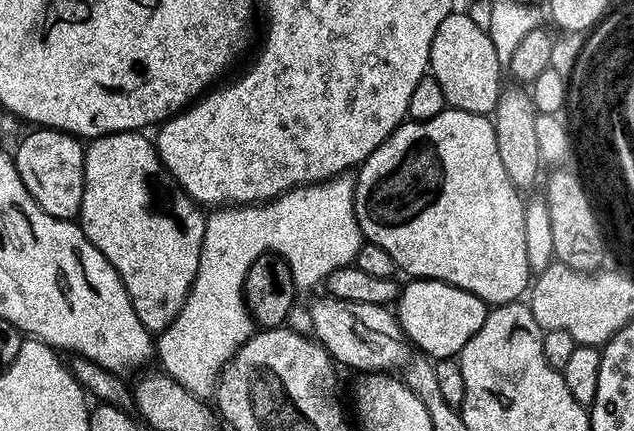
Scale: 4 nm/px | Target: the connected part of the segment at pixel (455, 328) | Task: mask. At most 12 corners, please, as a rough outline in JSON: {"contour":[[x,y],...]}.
{"contour":[[411,279],[398,325],[419,353],[457,357],[486,301],[443,280]]}

